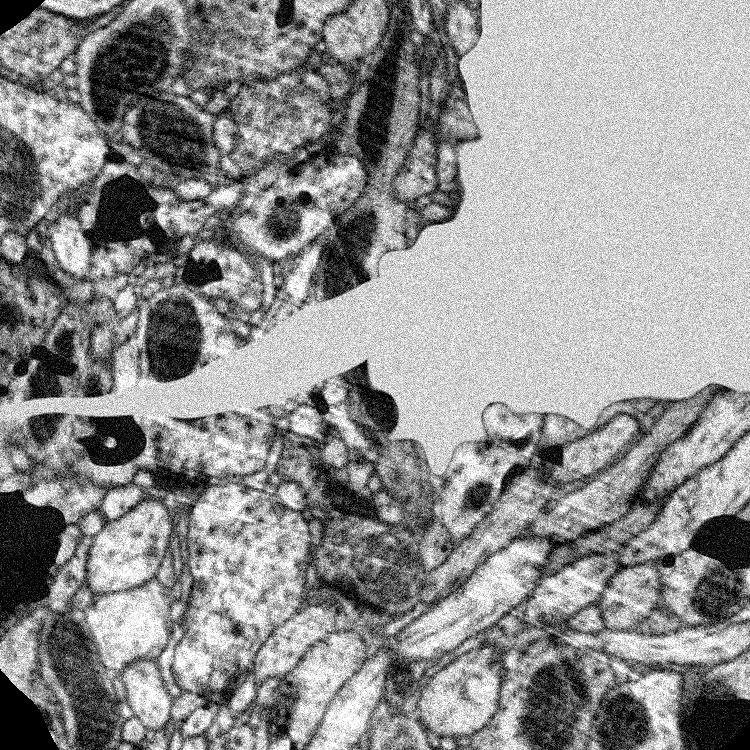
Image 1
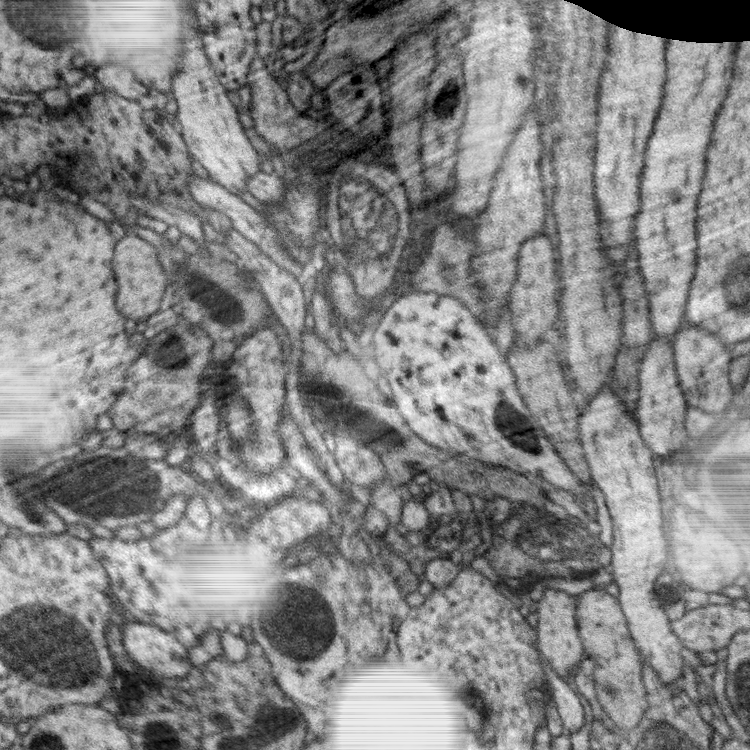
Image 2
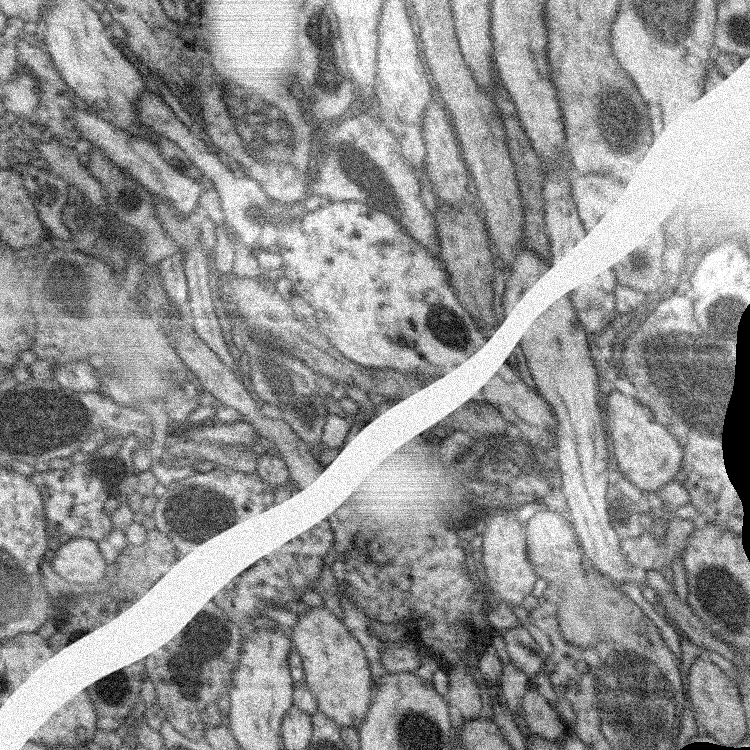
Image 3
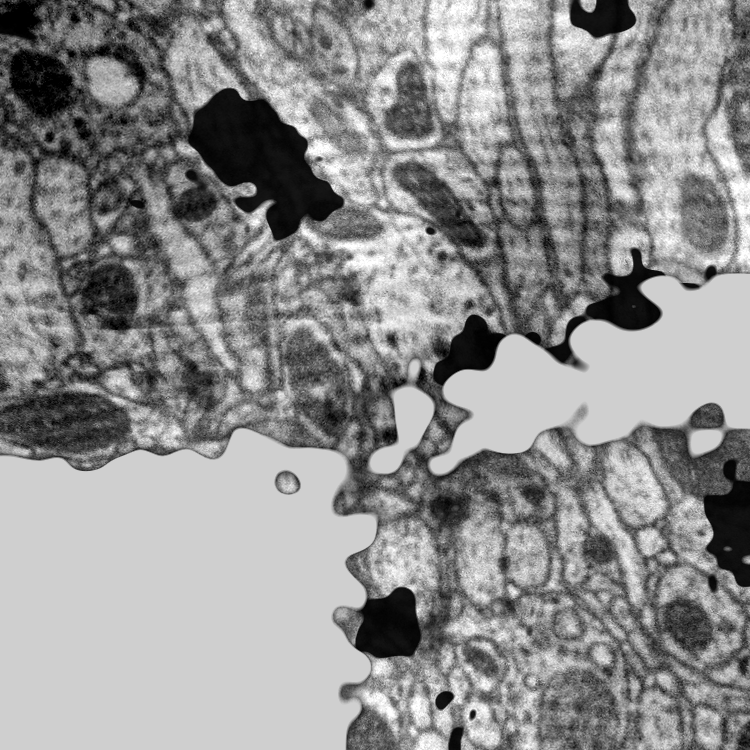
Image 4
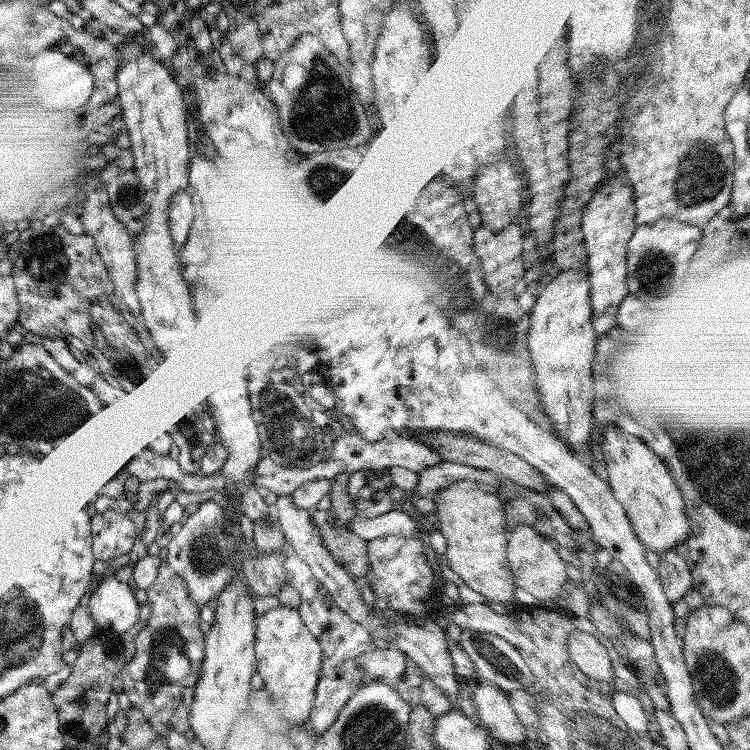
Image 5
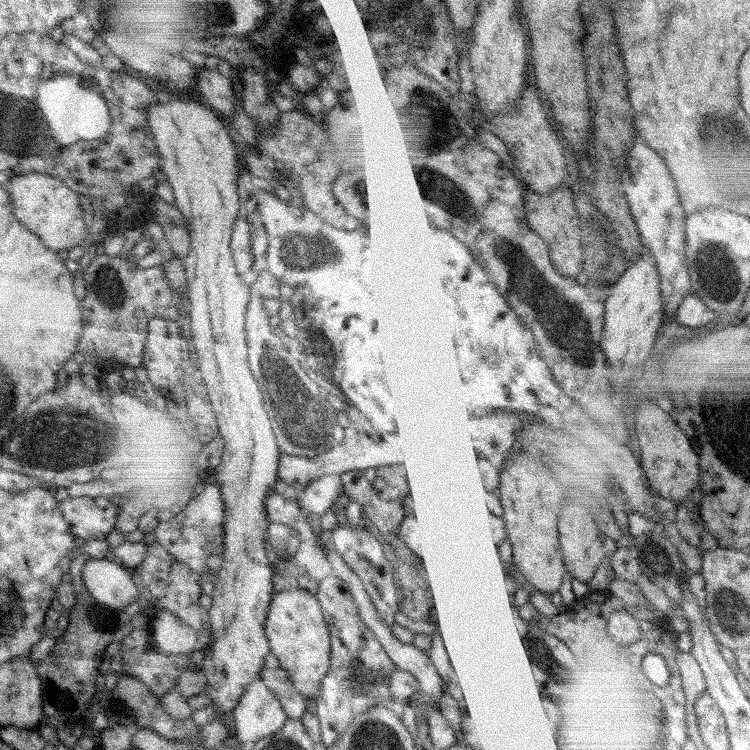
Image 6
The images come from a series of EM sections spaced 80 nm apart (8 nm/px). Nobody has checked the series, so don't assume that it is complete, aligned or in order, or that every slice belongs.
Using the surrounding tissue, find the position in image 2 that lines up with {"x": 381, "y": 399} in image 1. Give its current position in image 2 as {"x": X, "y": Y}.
{"x": 384, "y": 431}

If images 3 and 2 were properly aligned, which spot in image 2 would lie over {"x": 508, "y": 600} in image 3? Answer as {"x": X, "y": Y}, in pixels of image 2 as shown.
{"x": 559, "y": 662}

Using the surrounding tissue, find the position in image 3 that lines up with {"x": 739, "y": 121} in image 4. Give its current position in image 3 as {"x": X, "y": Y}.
{"x": 642, "y": 13}

